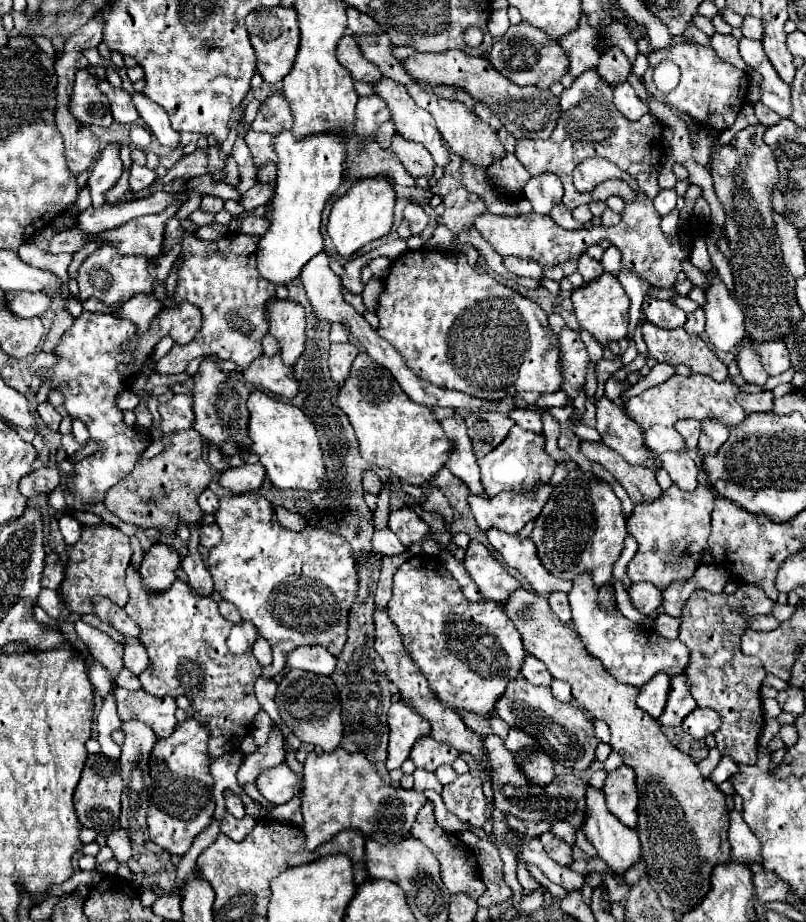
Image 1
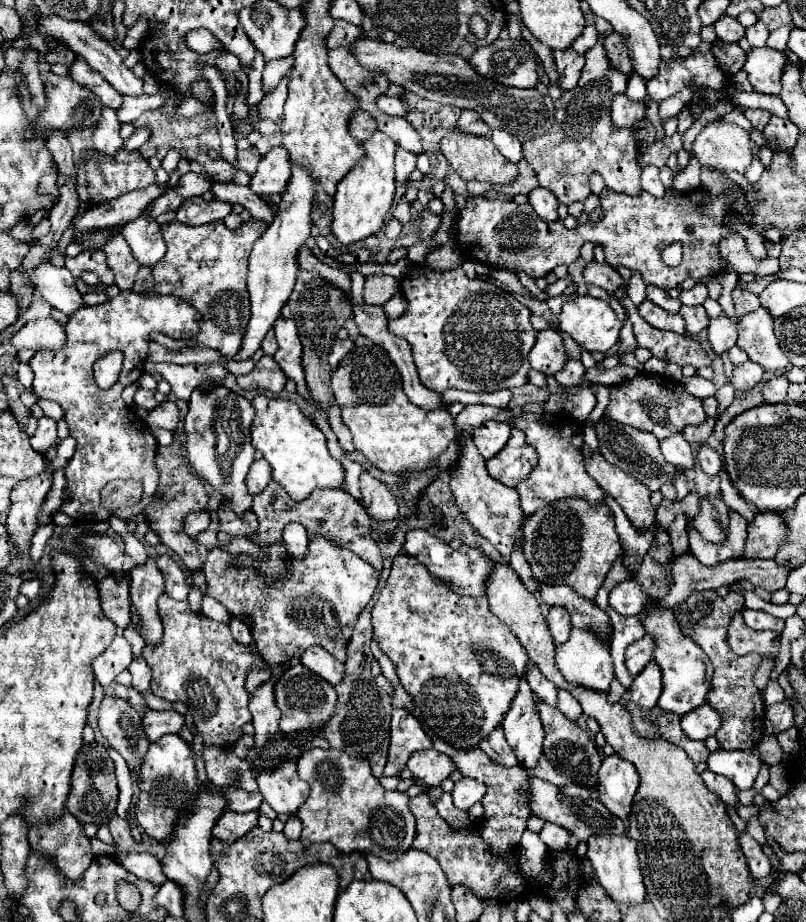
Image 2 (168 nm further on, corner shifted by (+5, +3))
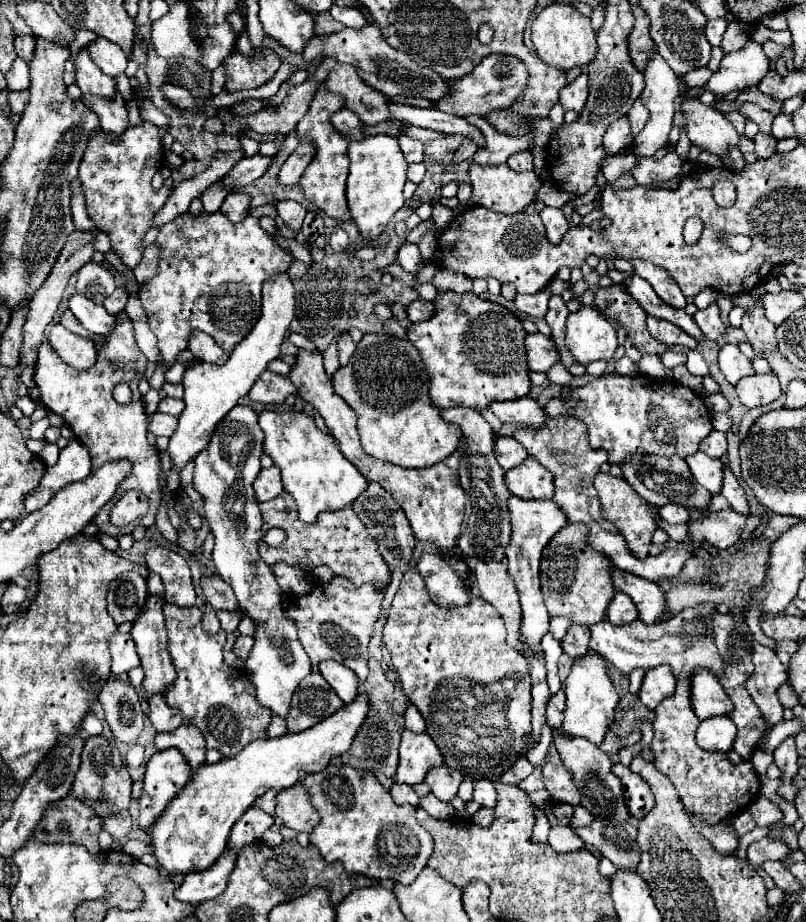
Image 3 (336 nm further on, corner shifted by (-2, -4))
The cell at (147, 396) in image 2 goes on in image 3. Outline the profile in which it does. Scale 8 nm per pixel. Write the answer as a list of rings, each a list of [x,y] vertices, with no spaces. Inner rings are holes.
[[[163,398],[161,404],[159,404],[159,412],[171,414],[171,416],[175,416],[175,418],[181,416],[183,408],[185,408],[185,402],[183,402],[183,400],[175,400],[175,398]]]

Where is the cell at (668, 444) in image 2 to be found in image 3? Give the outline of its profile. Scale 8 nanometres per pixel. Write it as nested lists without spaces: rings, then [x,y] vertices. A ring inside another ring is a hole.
[[[697,452],[695,456],[687,458],[687,464],[695,476],[695,480],[705,486],[711,494],[719,494],[723,486],[723,462],[709,458],[703,452]]]

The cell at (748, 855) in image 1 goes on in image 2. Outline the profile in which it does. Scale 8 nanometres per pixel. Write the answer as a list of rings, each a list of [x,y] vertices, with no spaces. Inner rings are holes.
[[[746,831],[738,833],[738,843],[742,847],[742,853],[746,855],[746,863],[748,863],[750,875],[754,879],[768,877],[768,857],[762,853],[760,845]]]

